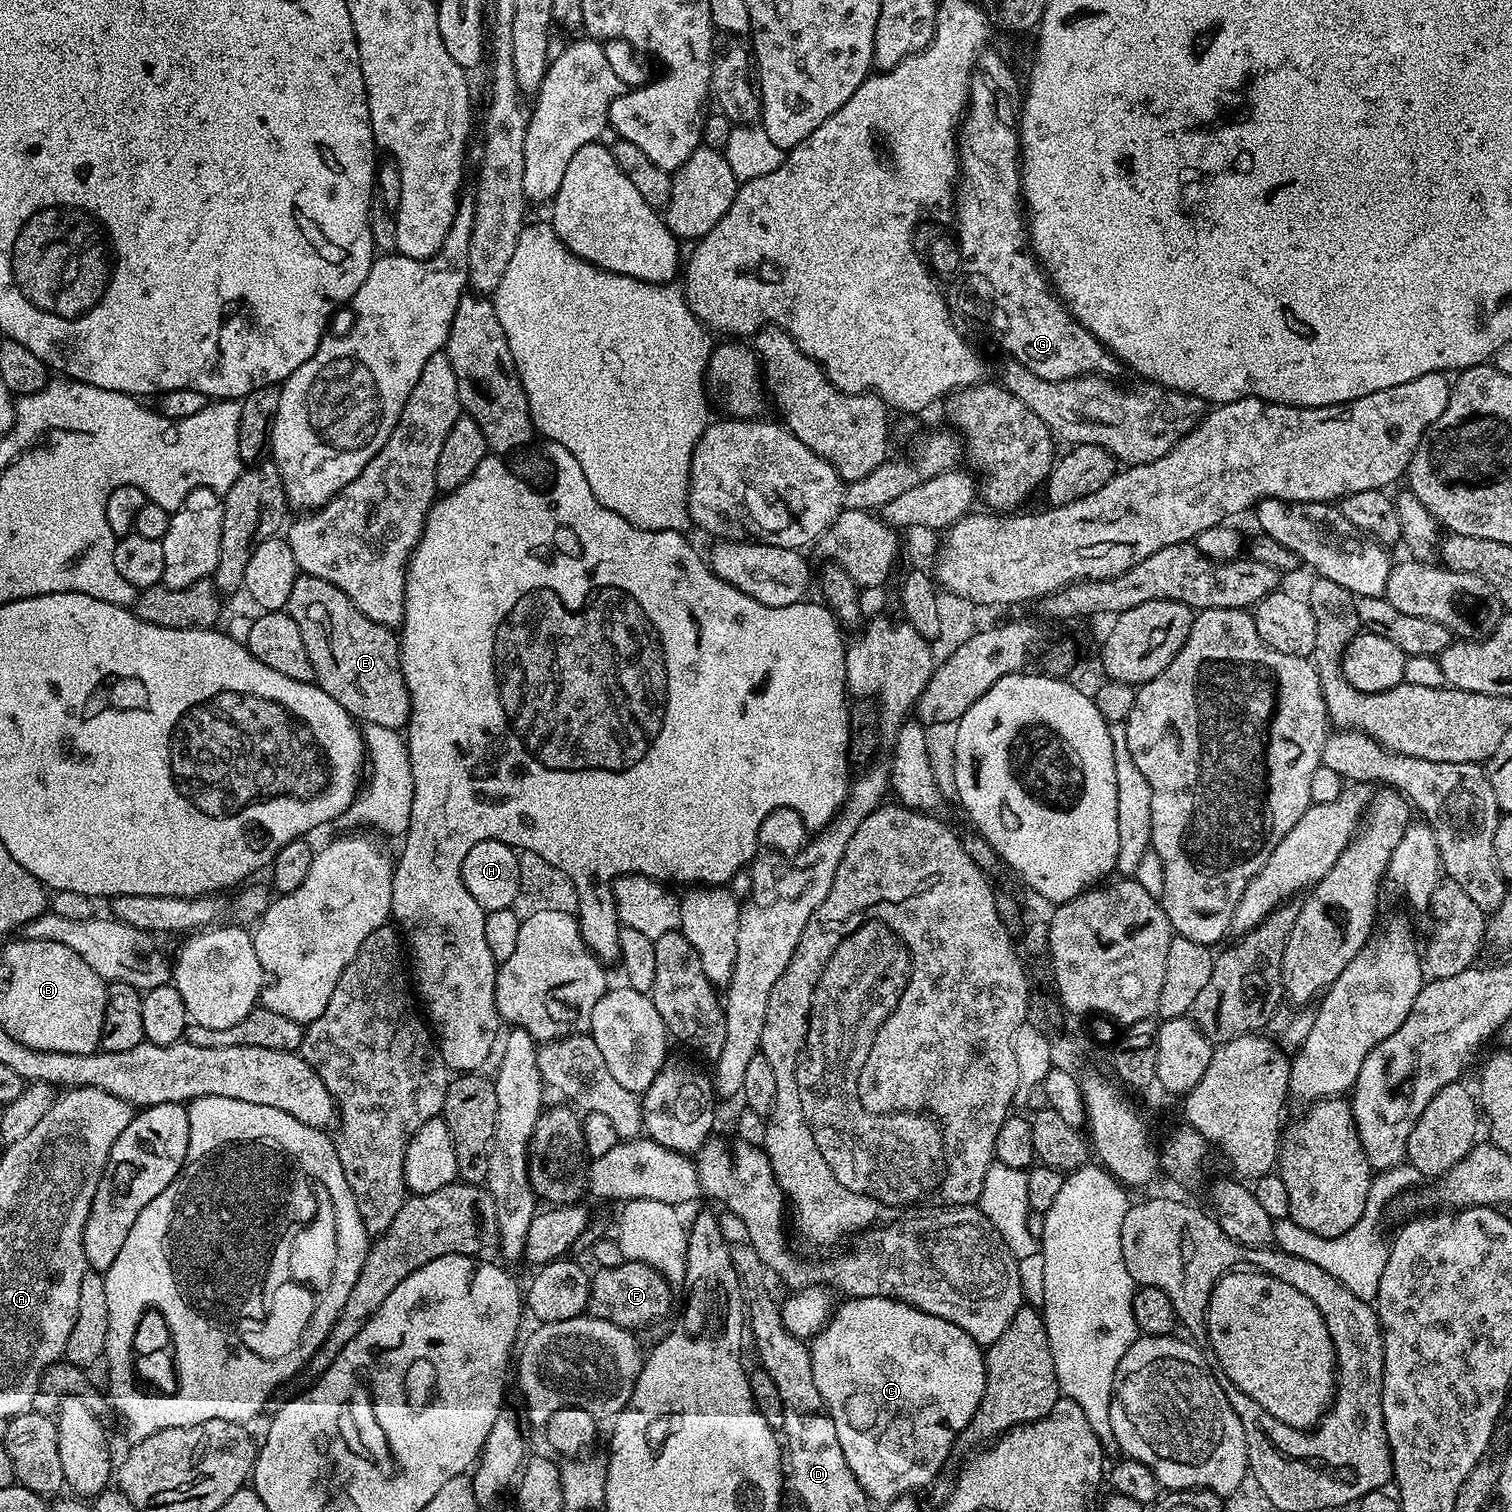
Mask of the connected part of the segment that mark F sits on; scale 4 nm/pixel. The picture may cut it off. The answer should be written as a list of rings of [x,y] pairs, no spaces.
[[[629,1260],[613,1268],[596,1268],[591,1277],[587,1315],[614,1322],[614,1326],[622,1326],[629,1330],[644,1328],[647,1324],[662,1319],[672,1308],[673,1289],[664,1275],[636,1260]]]

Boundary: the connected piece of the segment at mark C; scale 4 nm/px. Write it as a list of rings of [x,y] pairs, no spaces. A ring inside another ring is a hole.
[[[857,1296],[843,1301],[845,1304],[835,1309],[832,1319],[824,1329],[810,1341],[812,1353],[812,1369],[814,1370],[814,1386],[818,1386],[818,1394],[822,1394],[824,1407],[834,1422],[834,1430],[838,1433],[838,1443],[842,1446],[846,1464],[853,1471],[858,1486],[868,1496],[869,1501],[887,1502],[899,1496],[915,1493],[915,1488],[927,1489],[932,1481],[945,1471],[947,1460],[952,1456],[954,1442],[960,1432],[974,1418],[974,1410],[978,1410],[978,1402],[982,1398],[982,1390],[986,1386],[986,1366],[984,1365],[985,1349],[966,1334],[966,1330],[954,1326],[954,1322],[946,1322],[946,1318],[938,1318],[934,1314],[926,1314],[914,1306],[904,1304],[900,1300],[891,1300],[885,1296]]]

